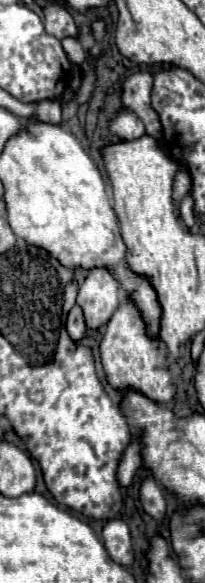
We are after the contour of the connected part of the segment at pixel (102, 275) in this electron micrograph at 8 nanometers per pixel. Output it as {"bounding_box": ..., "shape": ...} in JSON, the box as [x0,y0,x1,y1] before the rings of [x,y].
{"bounding_box":[78,269,120,329],"shape":[[[92,269],[88,273],[80,287],[78,305],[84,311],[88,329],[100,329],[110,321],[120,305],[120,287],[108,269]]]}

